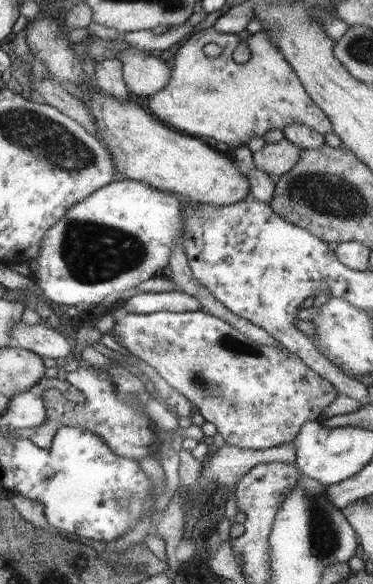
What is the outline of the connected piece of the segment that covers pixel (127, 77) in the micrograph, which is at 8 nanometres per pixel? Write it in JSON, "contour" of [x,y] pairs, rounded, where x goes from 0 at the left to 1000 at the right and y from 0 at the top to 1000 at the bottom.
{"contour":[[[346,79],[308,98],[330,108],[330,134],[362,170],[386,171],[426,158],[461,130],[461,120],[421,91],[375,87]]]}

